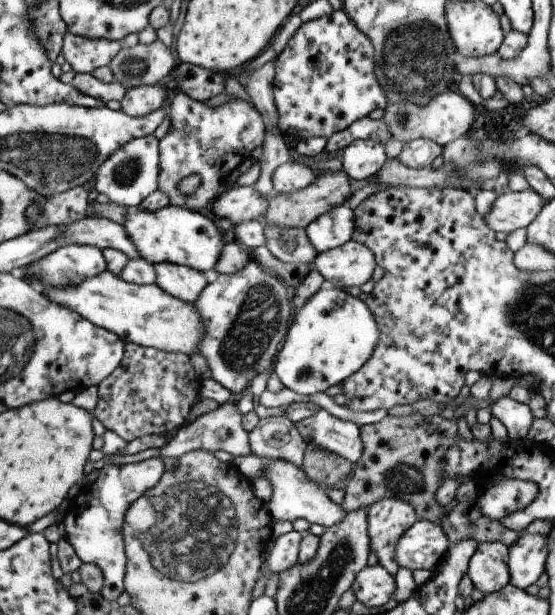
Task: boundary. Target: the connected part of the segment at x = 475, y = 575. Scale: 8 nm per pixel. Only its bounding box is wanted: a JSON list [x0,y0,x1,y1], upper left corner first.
[467,541,509,595]

